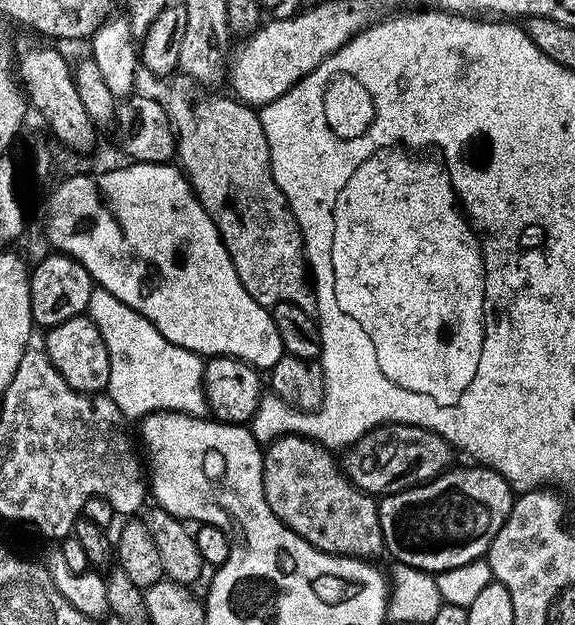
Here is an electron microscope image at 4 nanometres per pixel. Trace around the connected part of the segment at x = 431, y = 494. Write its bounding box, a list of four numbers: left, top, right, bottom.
[379,466,514,574]

